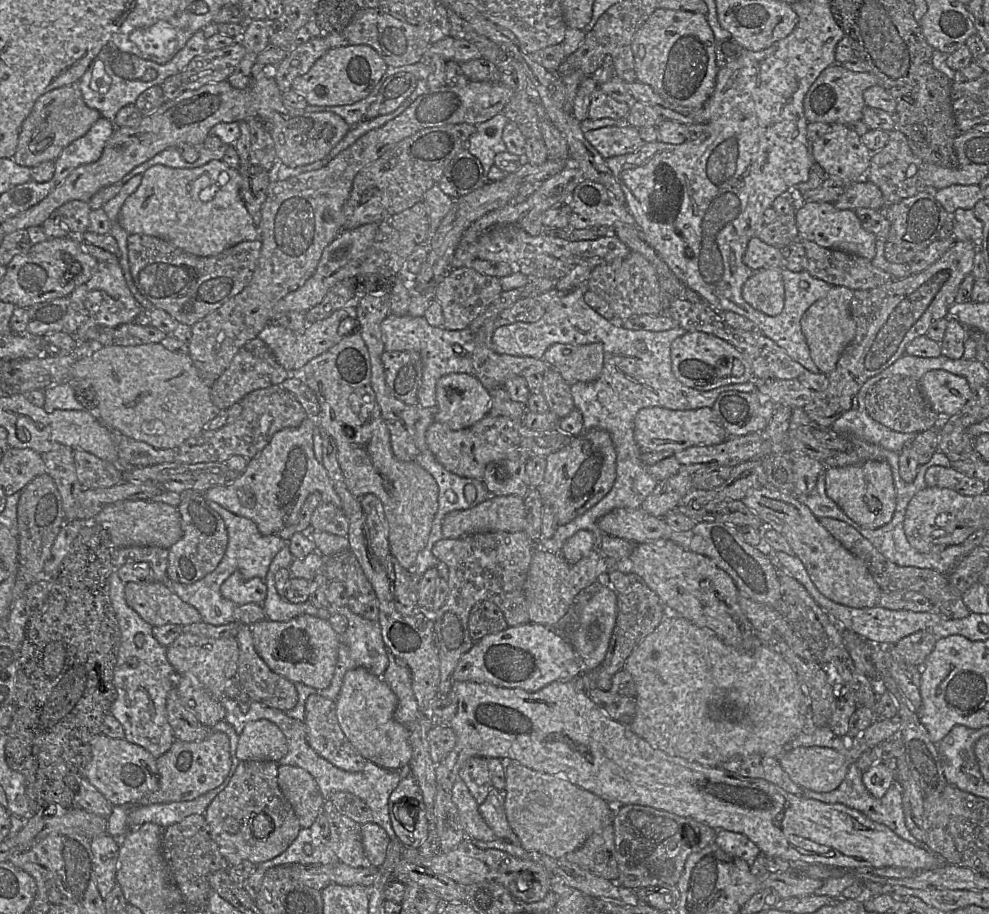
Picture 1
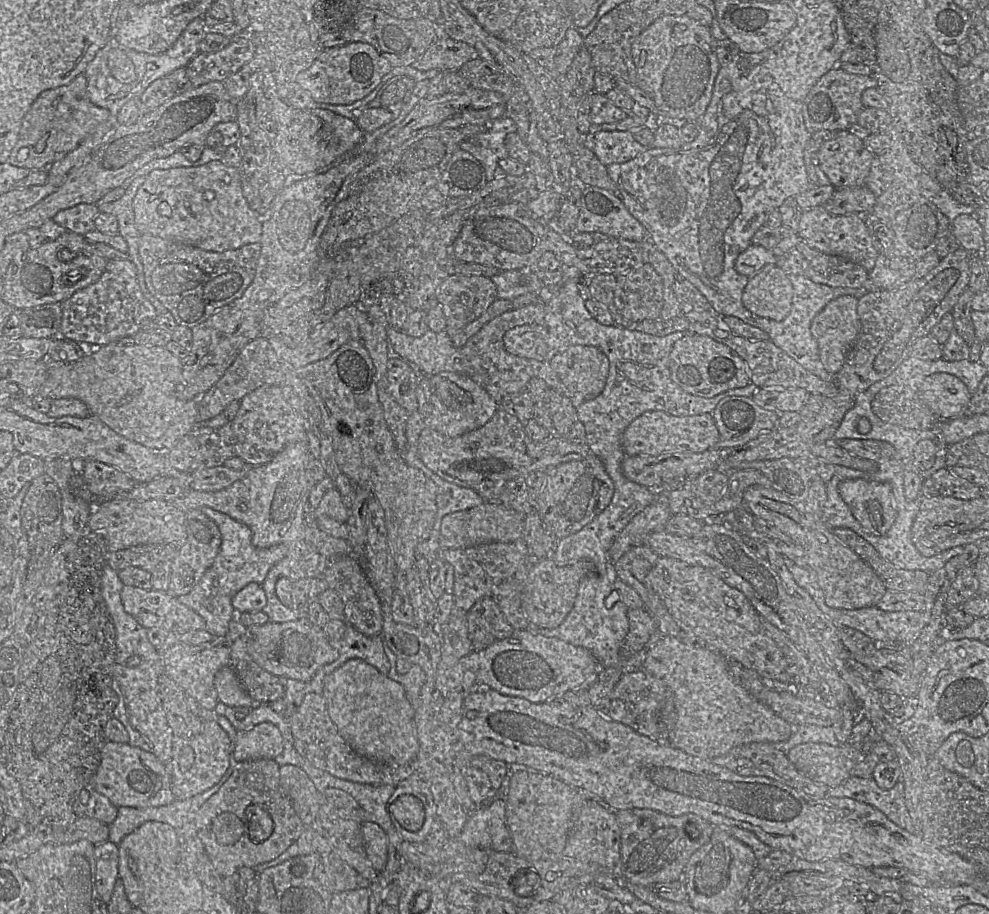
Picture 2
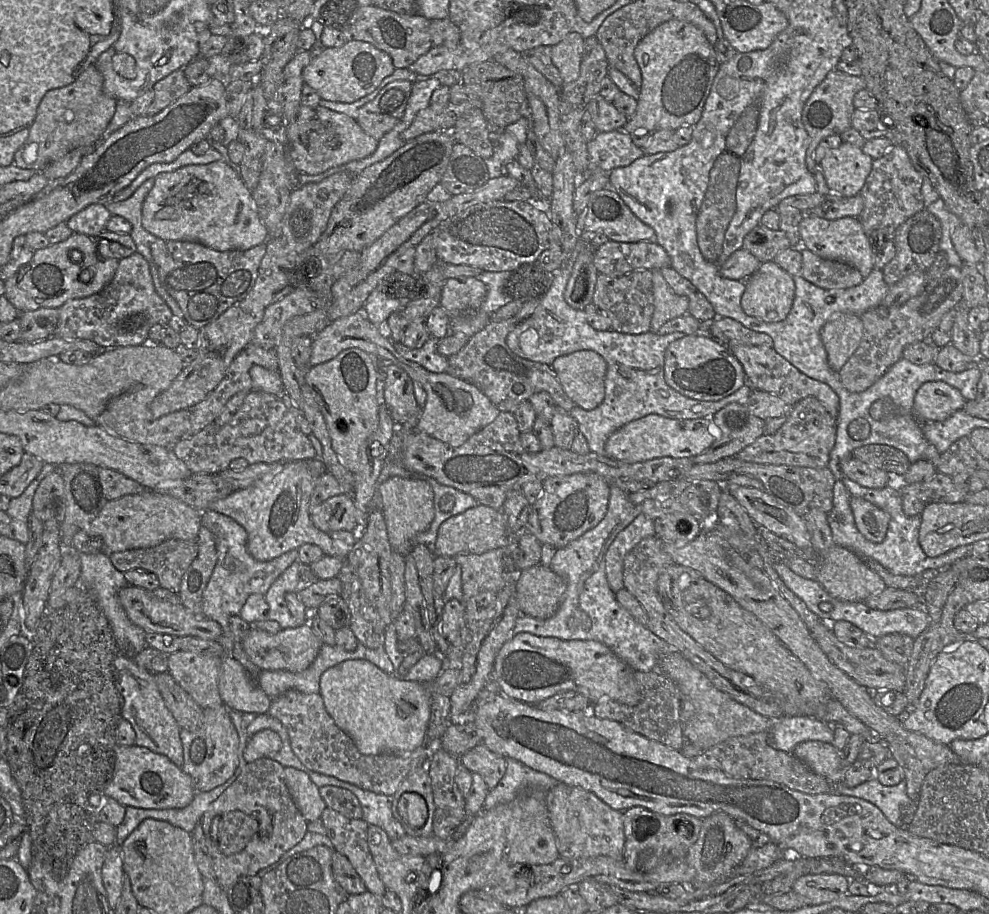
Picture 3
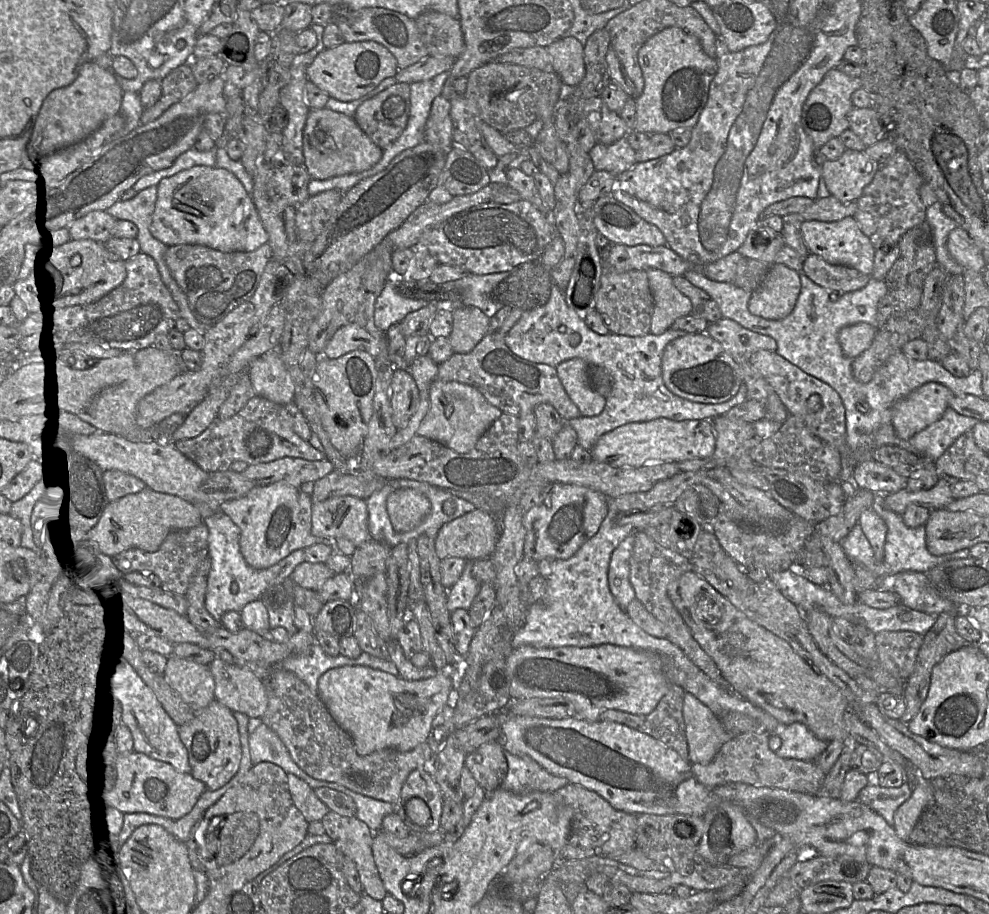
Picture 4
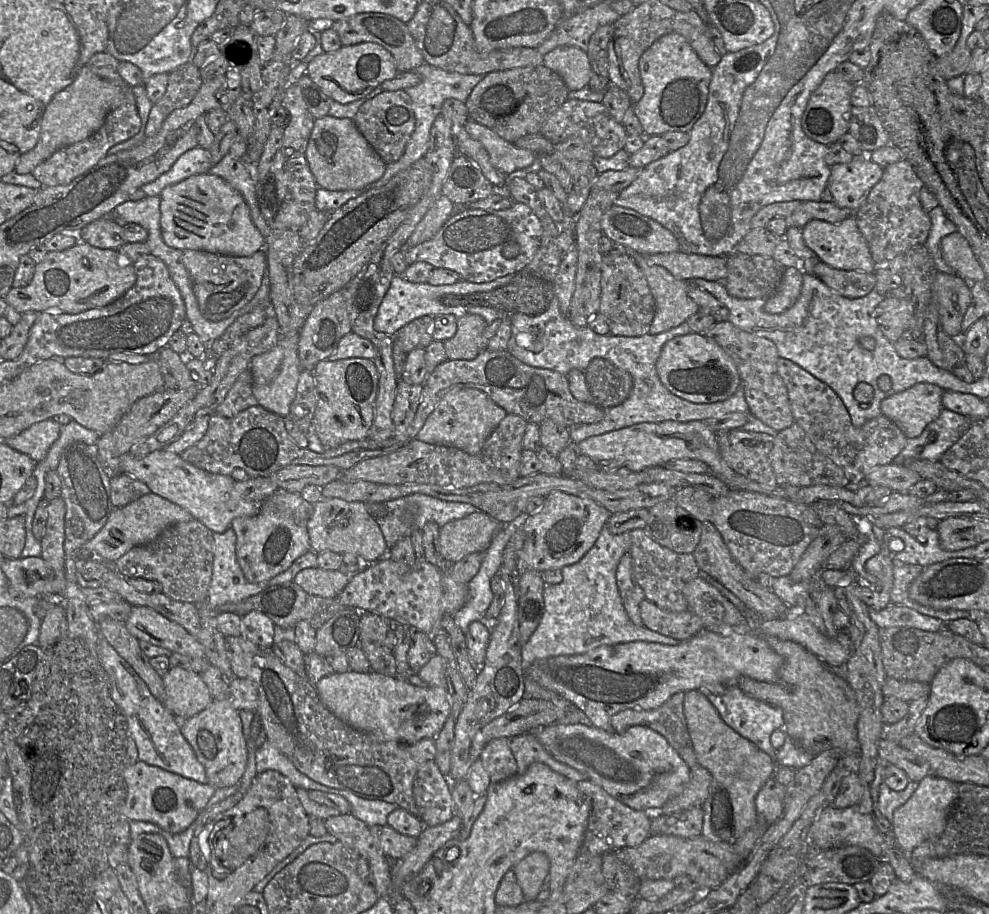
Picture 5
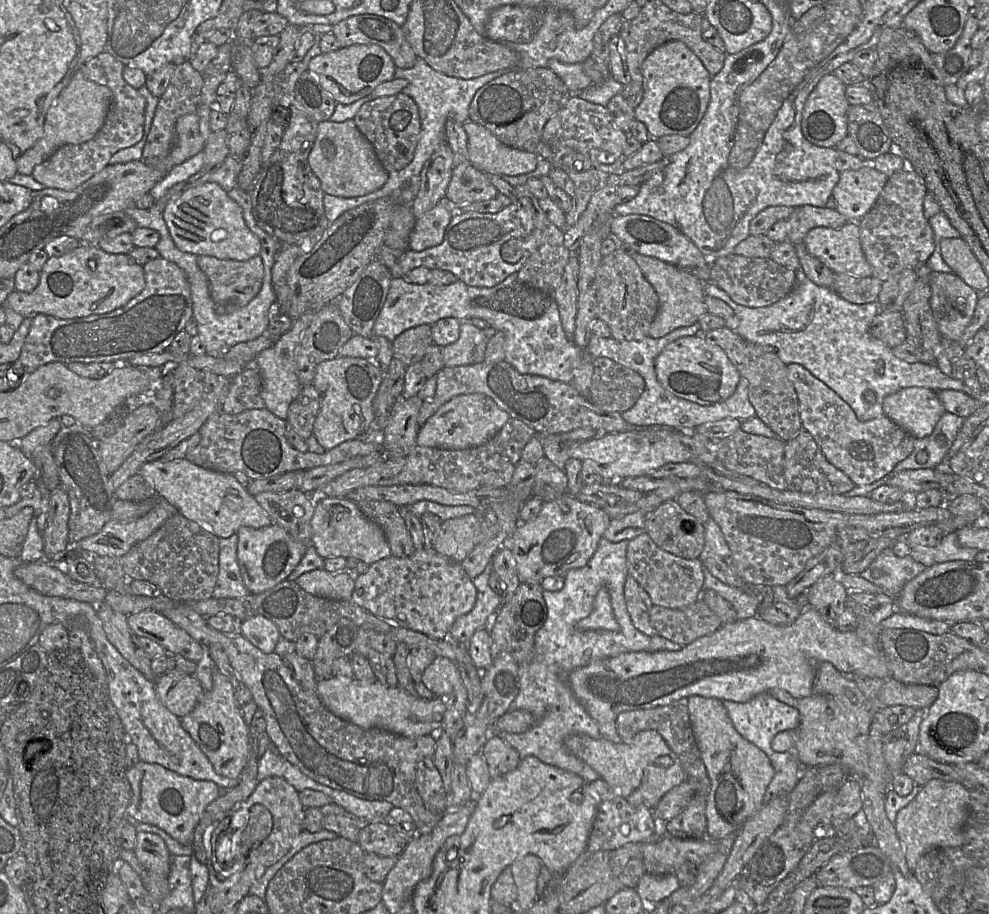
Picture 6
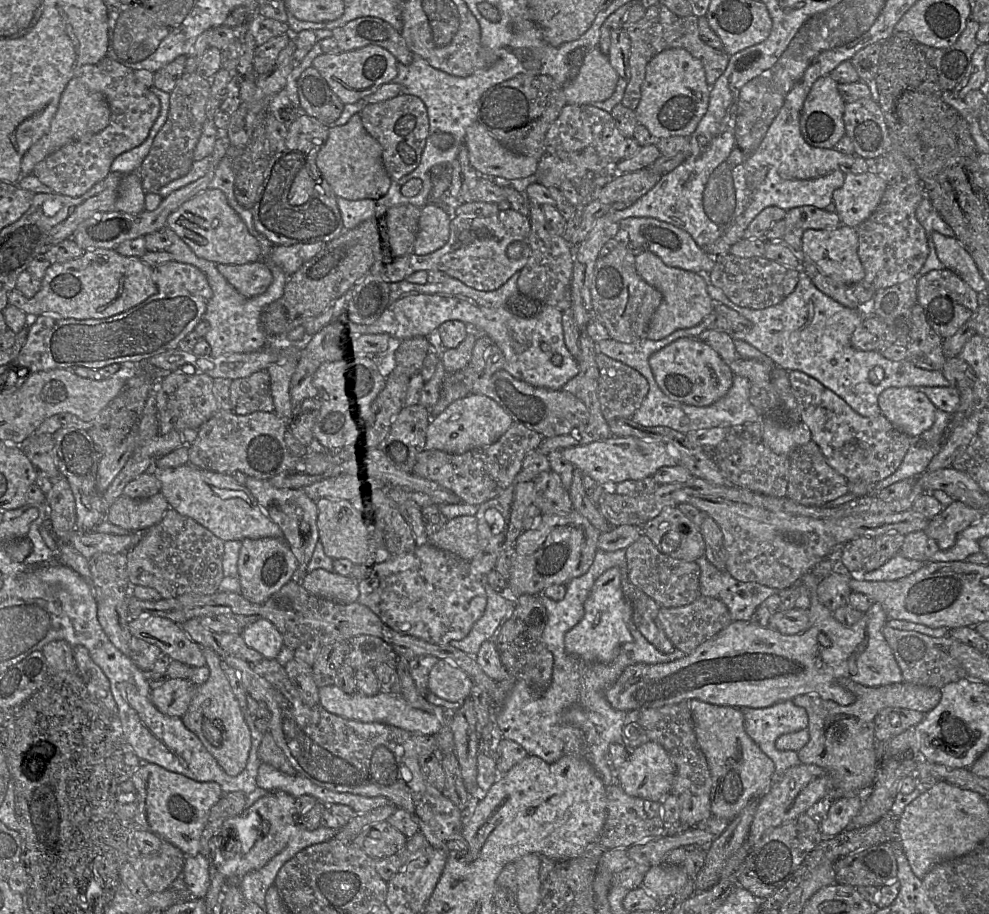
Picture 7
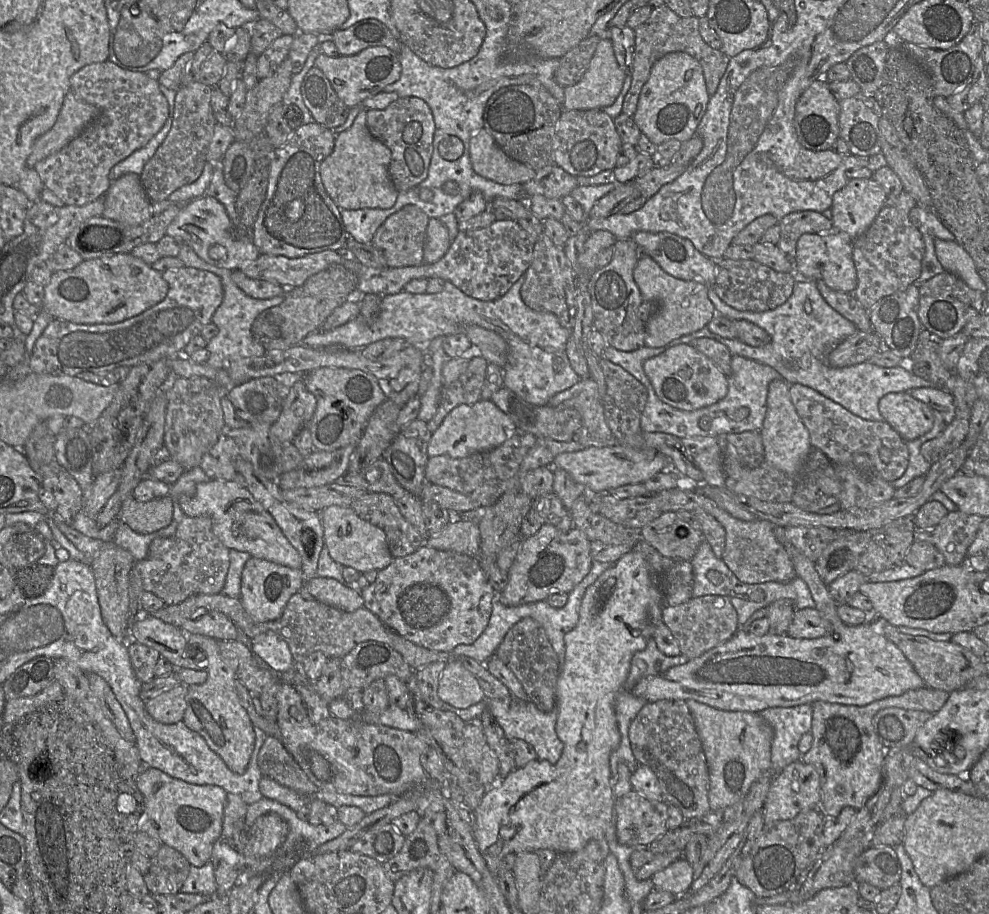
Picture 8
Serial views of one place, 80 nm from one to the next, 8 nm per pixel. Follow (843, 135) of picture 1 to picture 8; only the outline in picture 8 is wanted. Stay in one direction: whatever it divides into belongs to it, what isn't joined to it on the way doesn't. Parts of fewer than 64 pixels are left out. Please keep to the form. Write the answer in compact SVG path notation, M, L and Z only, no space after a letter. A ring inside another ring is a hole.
M874 178L849 179L847 184L833 195L832 222L835 230L847 233L855 239L875 220L888 195Z

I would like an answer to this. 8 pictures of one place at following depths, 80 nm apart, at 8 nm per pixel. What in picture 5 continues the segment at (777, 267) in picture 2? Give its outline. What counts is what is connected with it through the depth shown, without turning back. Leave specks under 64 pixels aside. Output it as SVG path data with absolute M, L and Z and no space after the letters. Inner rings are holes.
M785 268L778 288L766 299L764 310L769 314L779 314L793 306L802 290L803 274L800 268Z

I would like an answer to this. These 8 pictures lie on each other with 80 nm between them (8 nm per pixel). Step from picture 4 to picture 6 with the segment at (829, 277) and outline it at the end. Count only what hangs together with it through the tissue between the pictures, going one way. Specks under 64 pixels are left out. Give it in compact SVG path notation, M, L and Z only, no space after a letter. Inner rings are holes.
M834 273L832 290L853 304L877 301L882 282L874 276L856 277L845 273Z

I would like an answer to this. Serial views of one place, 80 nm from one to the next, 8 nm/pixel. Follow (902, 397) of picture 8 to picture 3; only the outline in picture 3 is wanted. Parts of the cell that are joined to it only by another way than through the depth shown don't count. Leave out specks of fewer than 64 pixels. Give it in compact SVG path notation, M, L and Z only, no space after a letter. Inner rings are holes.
M943 381L922 384L914 397L914 415L920 422L936 422L947 419L963 408L966 400L960 391Z

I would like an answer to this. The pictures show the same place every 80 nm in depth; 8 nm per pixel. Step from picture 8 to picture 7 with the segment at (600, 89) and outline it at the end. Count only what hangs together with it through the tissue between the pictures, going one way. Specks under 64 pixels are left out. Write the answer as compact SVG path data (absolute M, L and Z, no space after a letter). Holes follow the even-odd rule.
M598 47L587 51L577 76L564 86L567 104L582 105L605 101L615 92L619 78L610 64L608 55L603 54Z

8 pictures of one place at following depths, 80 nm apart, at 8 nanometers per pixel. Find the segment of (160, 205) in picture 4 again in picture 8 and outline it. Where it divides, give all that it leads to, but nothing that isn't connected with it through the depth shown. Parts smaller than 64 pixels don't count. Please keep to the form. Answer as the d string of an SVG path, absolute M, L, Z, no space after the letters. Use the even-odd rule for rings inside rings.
M208 195L184 204L167 226L166 234L174 238L181 238L205 262L229 270L238 269L242 263L249 263L260 255L251 235L235 235L234 226L225 207L216 198Z

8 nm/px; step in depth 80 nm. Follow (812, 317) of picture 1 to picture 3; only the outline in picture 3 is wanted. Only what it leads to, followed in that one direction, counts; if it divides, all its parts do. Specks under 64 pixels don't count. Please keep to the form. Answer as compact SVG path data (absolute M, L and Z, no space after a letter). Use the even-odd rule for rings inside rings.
M835 314L823 326L820 335L828 364L838 372L859 347L863 337L863 323L854 314Z

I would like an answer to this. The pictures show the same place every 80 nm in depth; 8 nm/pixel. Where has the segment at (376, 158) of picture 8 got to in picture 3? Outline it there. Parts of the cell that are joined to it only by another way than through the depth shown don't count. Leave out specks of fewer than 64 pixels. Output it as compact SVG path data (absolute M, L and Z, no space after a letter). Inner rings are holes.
M302 105L295 121L286 123L286 134L289 158L300 173L309 175L363 159L378 146L378 141L364 132L354 118L321 106Z

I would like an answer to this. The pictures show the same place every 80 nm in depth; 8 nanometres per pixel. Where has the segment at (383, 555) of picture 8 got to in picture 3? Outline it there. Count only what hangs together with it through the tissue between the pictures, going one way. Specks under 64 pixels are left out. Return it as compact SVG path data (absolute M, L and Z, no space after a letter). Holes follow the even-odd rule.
M340 494L324 501L312 515L313 525L328 534L338 530L353 532L357 528L356 509L351 494Z

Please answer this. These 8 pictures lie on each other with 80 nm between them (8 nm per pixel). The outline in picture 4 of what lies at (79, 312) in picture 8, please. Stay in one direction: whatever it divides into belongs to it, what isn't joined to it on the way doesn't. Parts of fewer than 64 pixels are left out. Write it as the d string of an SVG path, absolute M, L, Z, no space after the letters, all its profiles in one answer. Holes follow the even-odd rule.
M72 239L64 245L48 249L42 256L34 259L24 277L17 279L12 285L14 297L10 304L18 311L24 309L25 313L91 304L120 286L126 275L125 261L110 252L103 243L92 239Z

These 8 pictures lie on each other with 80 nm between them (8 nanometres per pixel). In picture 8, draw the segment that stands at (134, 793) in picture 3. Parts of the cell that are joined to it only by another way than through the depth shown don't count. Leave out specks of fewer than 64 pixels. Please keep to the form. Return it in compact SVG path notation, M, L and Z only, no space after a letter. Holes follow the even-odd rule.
M140 763L135 780L142 795L142 812L137 829L176 849L191 864L200 867L210 861L213 844L220 838L226 792L214 784L193 784L174 778L162 770Z

